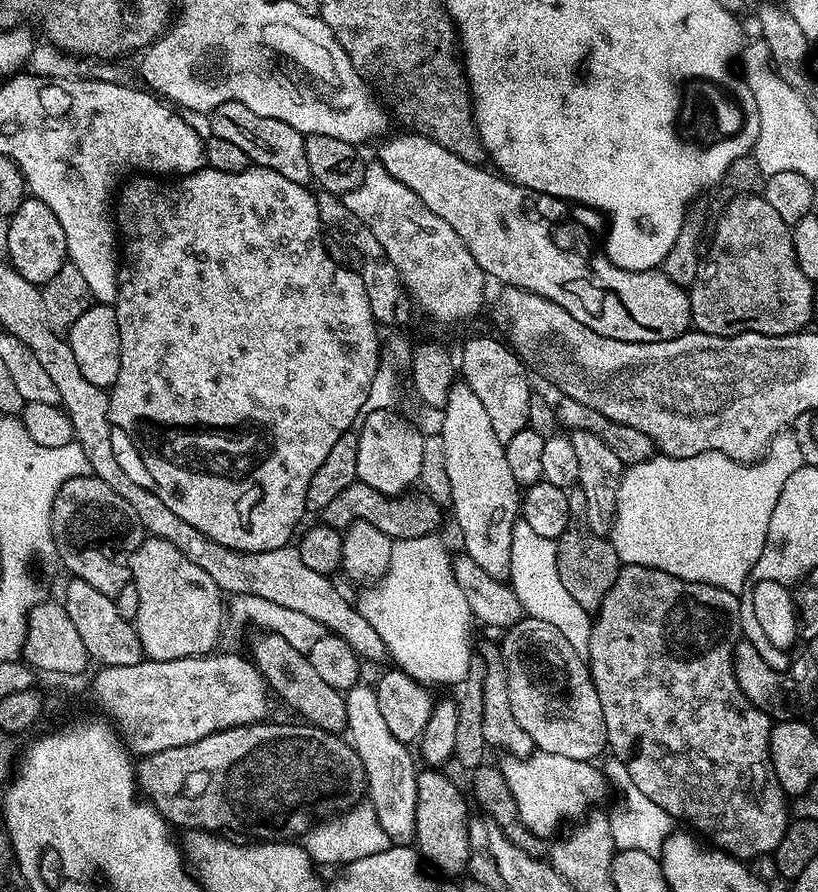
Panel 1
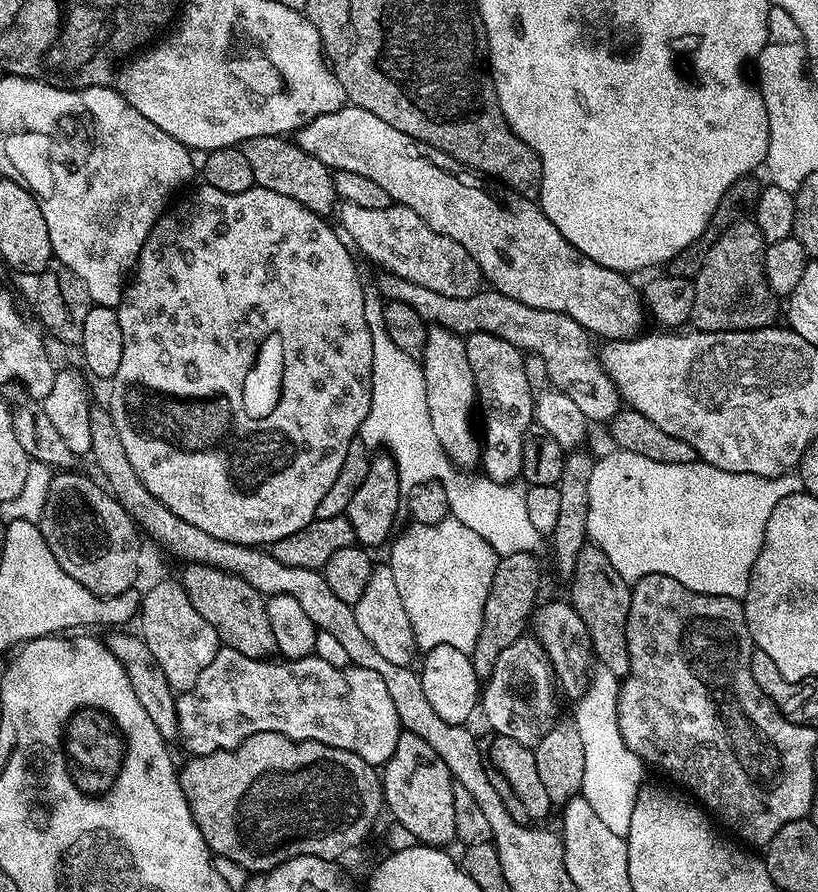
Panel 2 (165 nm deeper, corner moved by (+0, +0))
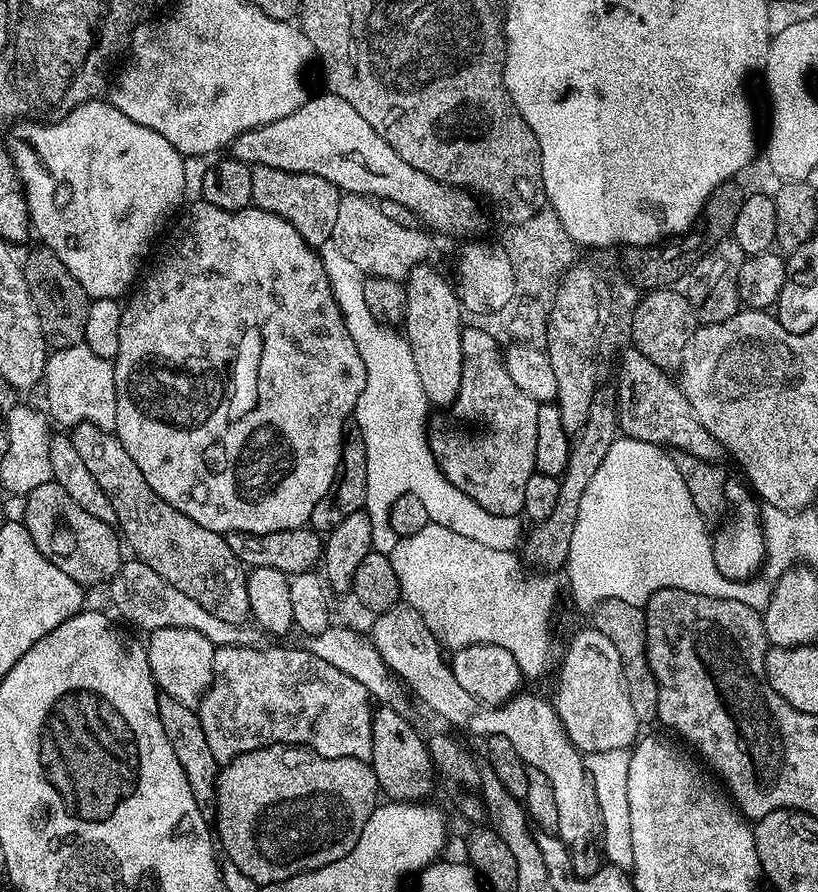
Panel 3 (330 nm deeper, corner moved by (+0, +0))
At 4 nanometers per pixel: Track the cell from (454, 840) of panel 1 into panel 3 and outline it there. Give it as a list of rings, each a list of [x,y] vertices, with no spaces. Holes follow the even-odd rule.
[[[377,707],[372,714],[374,750],[370,761],[376,775],[376,787],[392,802],[420,802],[432,792],[434,767],[428,753],[427,739],[411,724],[408,716],[393,708]]]

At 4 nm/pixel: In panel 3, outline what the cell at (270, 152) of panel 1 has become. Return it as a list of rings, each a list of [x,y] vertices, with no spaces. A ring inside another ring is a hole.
[[[261,164],[251,165],[251,170],[254,182],[252,204],[255,207],[270,214],[278,214],[286,222],[290,222],[290,226],[294,226],[294,230],[302,234],[302,238],[311,248],[319,250],[331,241],[342,195],[339,188],[313,172],[287,172]]]

